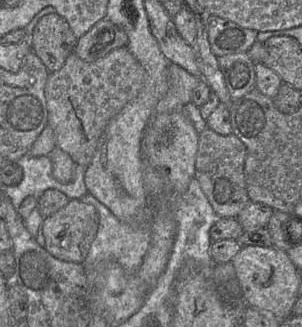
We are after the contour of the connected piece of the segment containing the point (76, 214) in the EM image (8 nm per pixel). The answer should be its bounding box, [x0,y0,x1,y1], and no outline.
[42,199,99,264]

